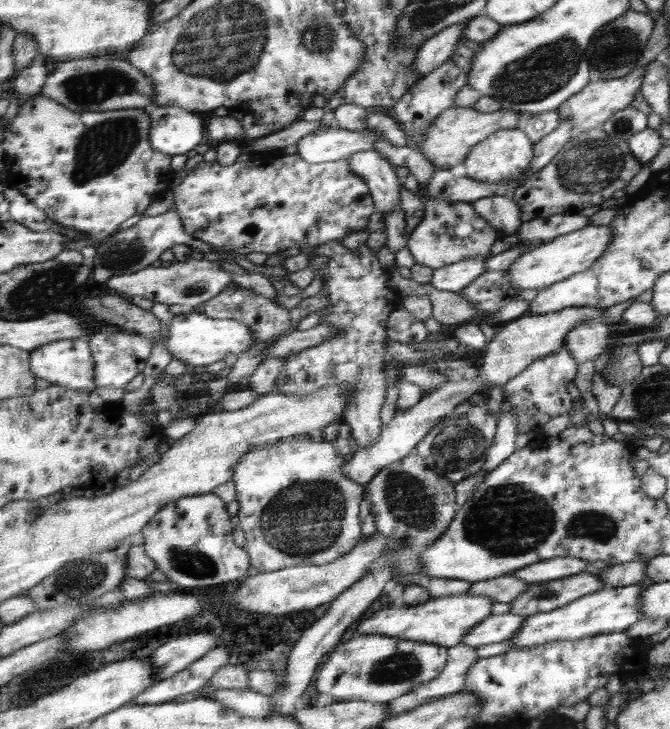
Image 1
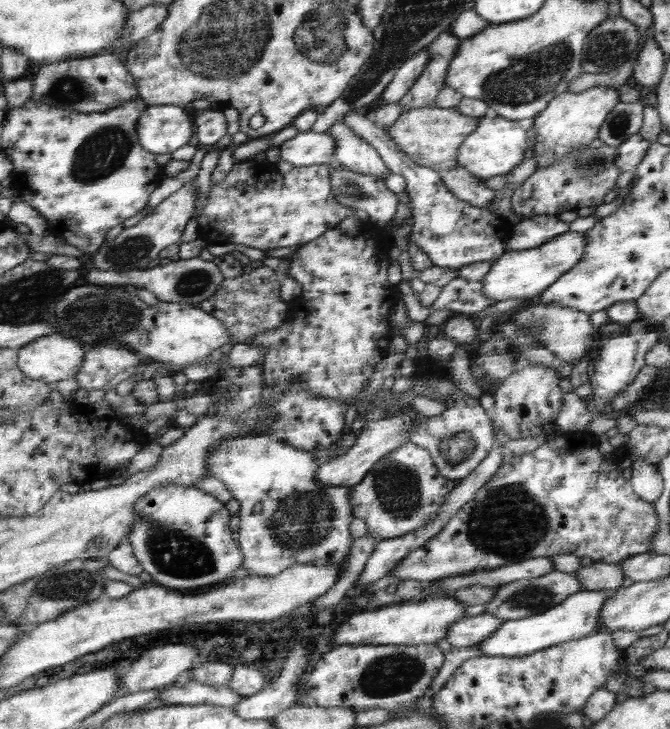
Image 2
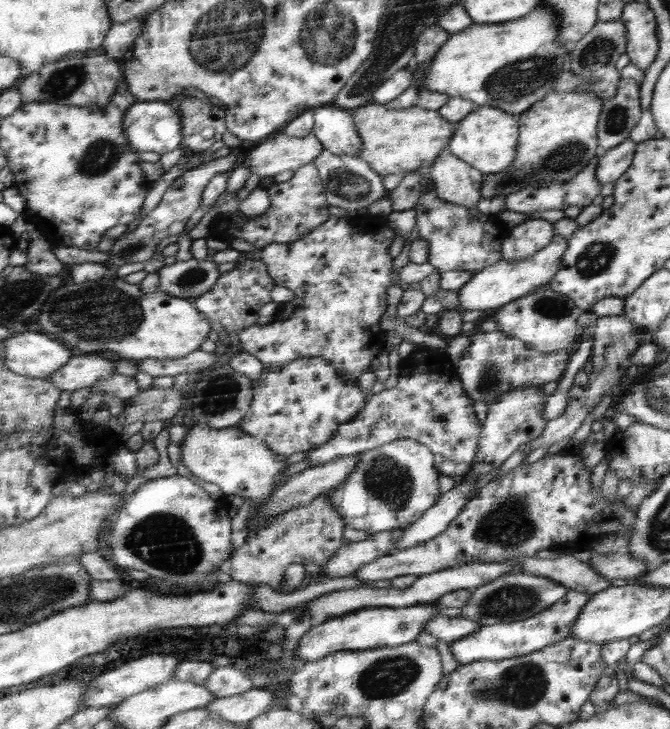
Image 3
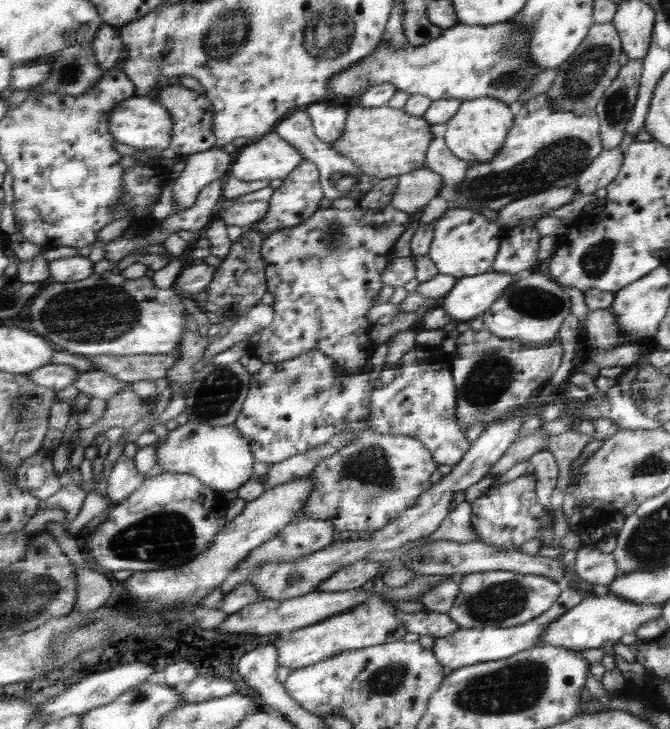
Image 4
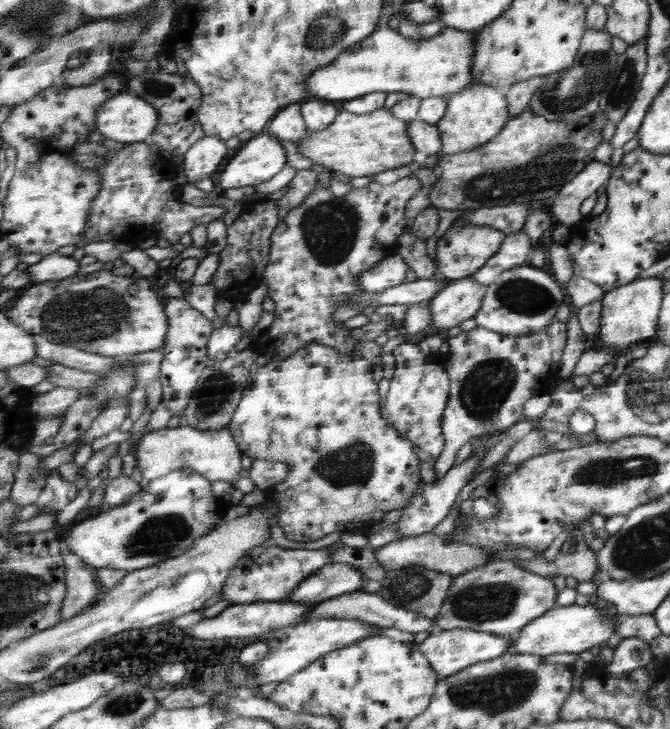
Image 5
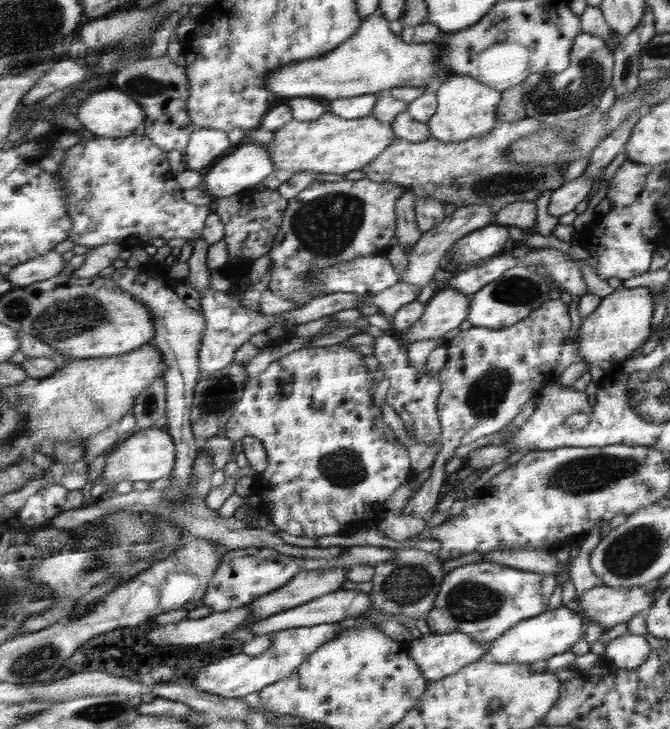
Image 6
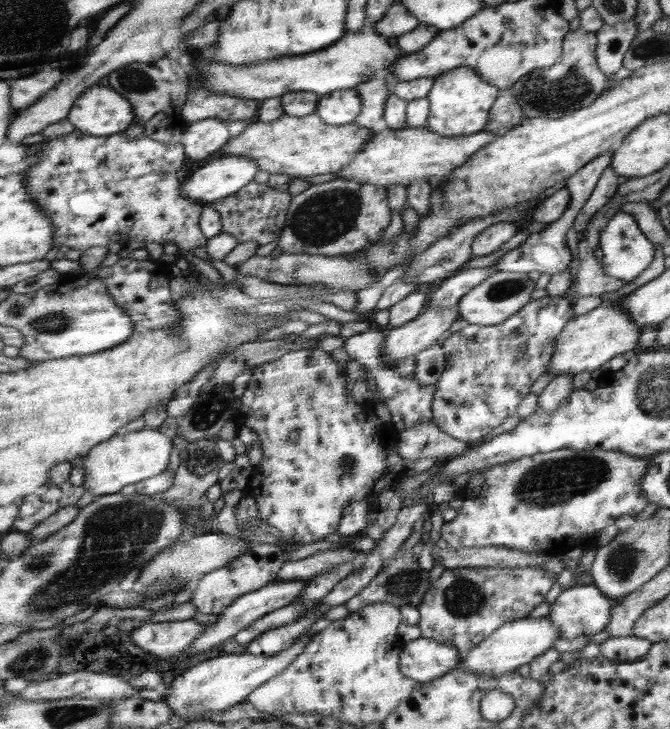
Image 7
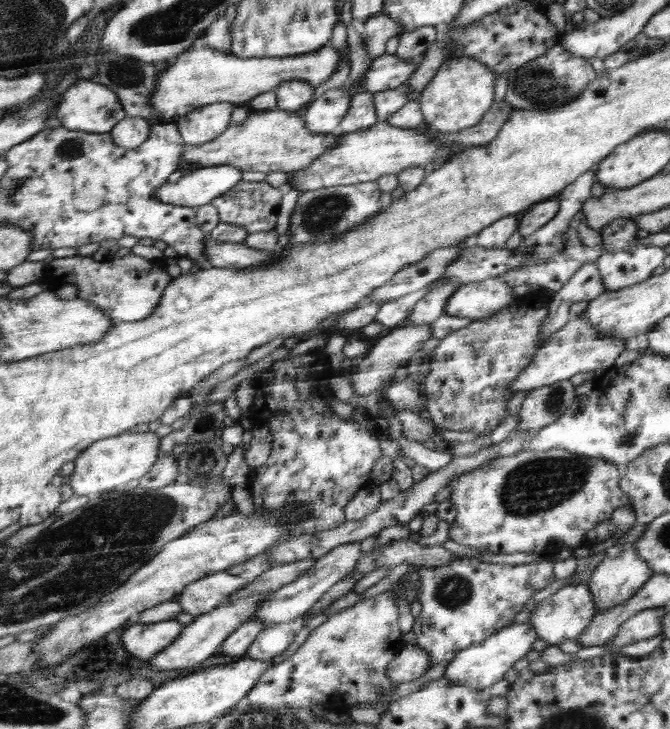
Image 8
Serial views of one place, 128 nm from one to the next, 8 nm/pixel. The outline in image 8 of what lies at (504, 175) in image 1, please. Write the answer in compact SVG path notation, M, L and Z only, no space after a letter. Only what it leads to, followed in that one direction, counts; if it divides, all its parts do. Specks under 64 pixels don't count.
M448 58L418 96L423 124L444 134L478 125L494 104L495 78L495 71L476 58Z

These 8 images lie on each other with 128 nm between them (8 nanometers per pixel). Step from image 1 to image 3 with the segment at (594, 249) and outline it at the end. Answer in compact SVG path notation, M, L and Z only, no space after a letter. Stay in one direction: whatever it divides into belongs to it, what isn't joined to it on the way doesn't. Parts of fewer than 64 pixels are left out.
M554 235L552 242L538 250L532 257L520 259L518 261L506 261L500 259L496 264L482 269L470 278L462 288L458 290L458 309L460 311L488 308L498 309L500 306L507 305L508 302L518 300L524 294L532 292L538 286L548 284L552 277L563 266L563 254L567 252L568 241L560 235Z

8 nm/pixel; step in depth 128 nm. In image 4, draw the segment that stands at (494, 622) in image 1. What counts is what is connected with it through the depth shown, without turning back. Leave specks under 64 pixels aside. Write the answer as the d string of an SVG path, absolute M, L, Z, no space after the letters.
M400 610L398 615L400 622L407 627L408 632L416 632L420 635L426 634L426 636L432 636L434 639L450 636L456 630L461 629L460 625L448 616L448 613L428 610L407 613Z

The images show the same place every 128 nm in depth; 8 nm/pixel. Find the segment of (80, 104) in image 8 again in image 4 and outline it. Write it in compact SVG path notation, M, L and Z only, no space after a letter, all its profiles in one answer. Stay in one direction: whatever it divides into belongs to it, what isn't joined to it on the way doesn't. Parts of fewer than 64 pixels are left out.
M138 96L128 98L122 105L116 108L112 114L112 133L116 140L128 144L132 147L142 149L152 147L158 149L170 148L172 138L174 138L174 117L170 109L156 100L156 97Z

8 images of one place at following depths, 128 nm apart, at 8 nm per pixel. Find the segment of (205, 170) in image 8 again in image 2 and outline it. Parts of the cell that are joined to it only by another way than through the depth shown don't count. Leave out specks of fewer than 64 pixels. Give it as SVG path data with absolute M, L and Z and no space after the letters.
M302 131L278 146L279 160L286 160L293 166L327 165L334 159L337 144L326 131Z

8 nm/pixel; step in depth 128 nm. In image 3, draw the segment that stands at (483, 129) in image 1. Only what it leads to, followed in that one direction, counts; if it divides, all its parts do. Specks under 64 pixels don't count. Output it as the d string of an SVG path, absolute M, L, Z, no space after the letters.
M372 102L355 109L352 115L362 139L358 156L382 178L392 174L413 173L418 169L428 171L459 128L459 122L450 122L439 111L424 109L418 105L390 110L385 105Z

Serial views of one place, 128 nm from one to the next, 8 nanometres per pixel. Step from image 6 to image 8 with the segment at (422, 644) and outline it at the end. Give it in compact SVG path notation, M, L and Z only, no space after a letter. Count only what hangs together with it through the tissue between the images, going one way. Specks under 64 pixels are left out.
M410 643L391 662L387 669L388 678L392 683L410 683L418 680L431 669L431 655L420 645Z

